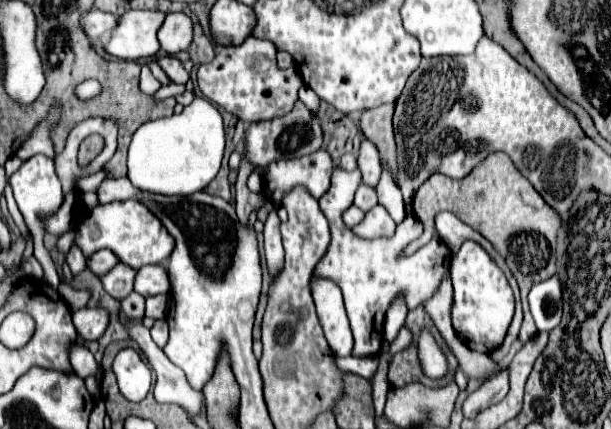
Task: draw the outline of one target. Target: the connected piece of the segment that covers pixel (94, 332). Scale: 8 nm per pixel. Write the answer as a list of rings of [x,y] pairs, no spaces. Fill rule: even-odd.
[[[83,307],[73,313],[73,325],[81,341],[97,341],[107,329],[107,311]]]

